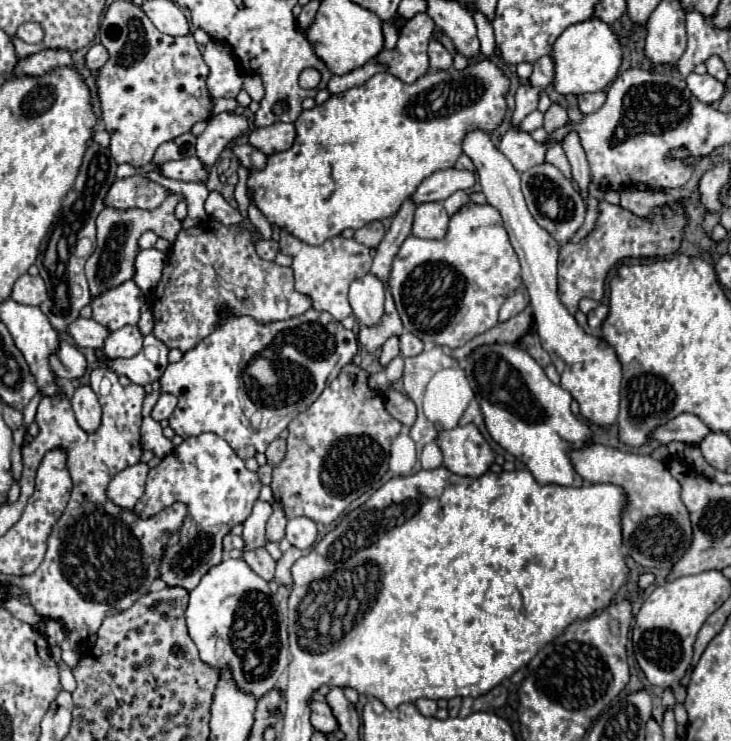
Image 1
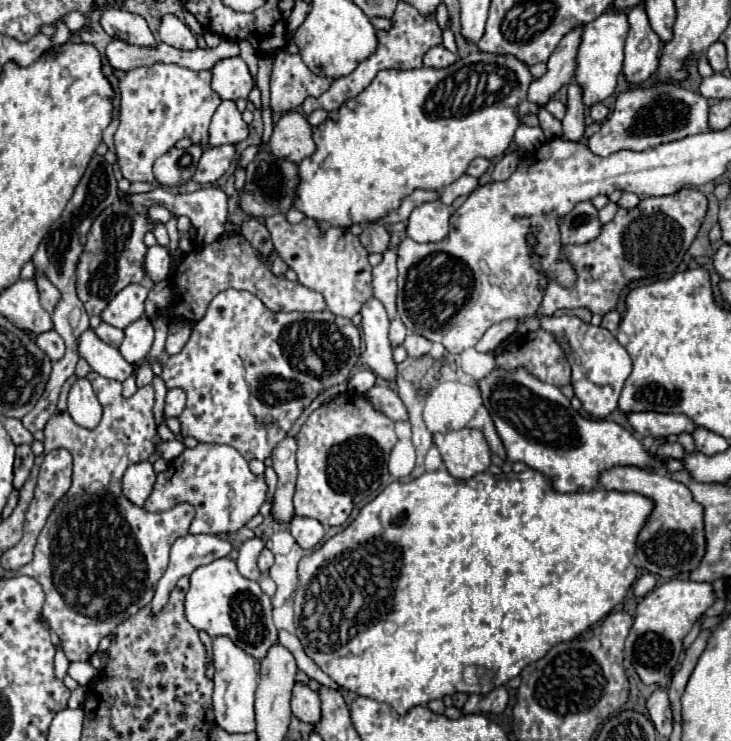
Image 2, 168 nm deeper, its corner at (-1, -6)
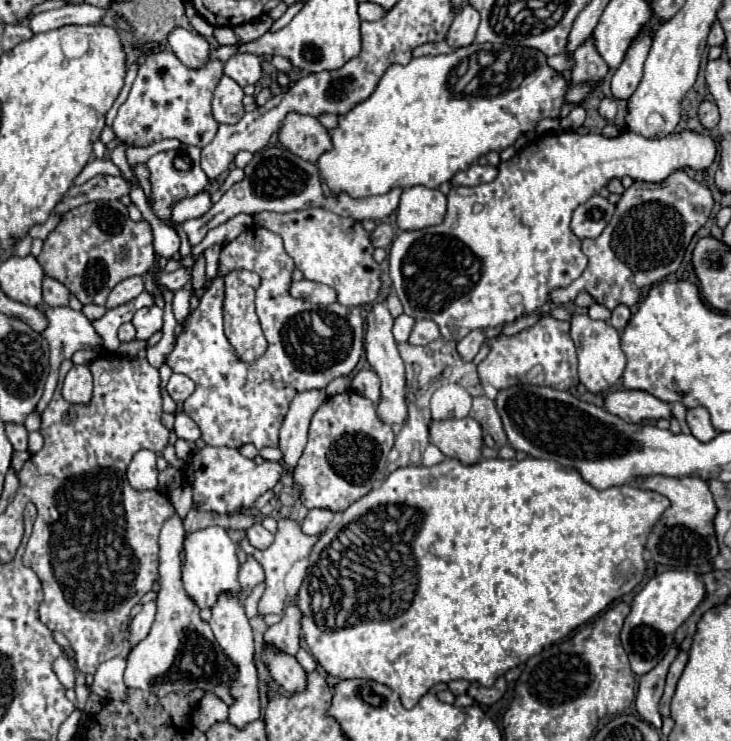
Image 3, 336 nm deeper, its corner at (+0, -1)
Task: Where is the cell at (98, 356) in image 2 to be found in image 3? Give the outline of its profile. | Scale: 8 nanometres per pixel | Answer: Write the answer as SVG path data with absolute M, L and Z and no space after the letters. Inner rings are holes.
M65 306L65 308L45 308L45 314L47 314L47 320L49 320L49 326L43 332L43 336L49 342L49 348L51 348L51 372L49 372L49 378L47 378L47 384L45 384L43 398L37 404L39 412L43 412L45 406L51 402L51 396L53 396L55 386L57 386L59 364L65 358L71 358L77 350L91 350L95 354L101 354L101 350L103 350L103 338L97 334L97 330L93 330L91 320L83 312L75 312L69 306Z

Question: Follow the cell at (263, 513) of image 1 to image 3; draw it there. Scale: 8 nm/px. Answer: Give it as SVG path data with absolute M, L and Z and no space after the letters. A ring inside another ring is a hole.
M249 558L241 564L241 570L239 570L239 582L241 582L241 588L243 588L243 596L247 596L255 584L263 582L263 570L261 570L261 564L255 560L255 558Z

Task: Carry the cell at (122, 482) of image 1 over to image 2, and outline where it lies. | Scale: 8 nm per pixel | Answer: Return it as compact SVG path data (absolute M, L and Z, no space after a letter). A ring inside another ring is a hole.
M140 461L126 469L122 477L122 491L134 505L142 507L144 501L150 497L154 483L156 483L156 473L152 469L152 463Z

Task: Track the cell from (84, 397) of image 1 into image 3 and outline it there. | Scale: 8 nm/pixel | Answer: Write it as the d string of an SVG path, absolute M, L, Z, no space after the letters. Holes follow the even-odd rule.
M73 366L63 382L63 398L73 404L89 404L93 396L93 378L87 366Z

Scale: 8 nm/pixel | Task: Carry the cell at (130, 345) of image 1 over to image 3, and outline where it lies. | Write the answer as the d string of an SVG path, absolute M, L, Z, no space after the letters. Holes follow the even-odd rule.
M157 306L141 308L135 312L131 322L135 326L135 338L149 340L155 332L159 332L163 328L163 310Z

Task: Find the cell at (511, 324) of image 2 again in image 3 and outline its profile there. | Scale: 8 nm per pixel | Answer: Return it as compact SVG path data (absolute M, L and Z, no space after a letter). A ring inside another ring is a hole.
M473 330L461 342L457 342L457 352L465 360L473 360L483 344L485 344L485 332L483 330Z

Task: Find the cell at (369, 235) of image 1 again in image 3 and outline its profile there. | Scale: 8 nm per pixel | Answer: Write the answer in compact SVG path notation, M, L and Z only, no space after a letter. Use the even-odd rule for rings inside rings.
M385 222L377 224L377 228L371 232L371 244L375 248L387 248L391 244L391 240L393 240L393 228Z

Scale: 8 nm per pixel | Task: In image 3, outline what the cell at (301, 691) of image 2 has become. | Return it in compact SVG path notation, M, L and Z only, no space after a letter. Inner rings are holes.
M263 646L263 660L271 672L271 678L283 686L289 694L297 694L297 690L305 690L305 670L299 666L299 662L289 656L283 654L271 646Z

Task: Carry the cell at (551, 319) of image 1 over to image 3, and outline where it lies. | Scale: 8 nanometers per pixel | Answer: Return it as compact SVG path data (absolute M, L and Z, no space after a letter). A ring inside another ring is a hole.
M571 314L569 324L571 324L571 336L577 338L577 342L579 342L579 348L577 348L579 382L591 394L603 394L605 390L613 388L621 380L621 376L625 372L627 358L625 358L625 354L621 350L619 332L609 322L591 320L587 314Z

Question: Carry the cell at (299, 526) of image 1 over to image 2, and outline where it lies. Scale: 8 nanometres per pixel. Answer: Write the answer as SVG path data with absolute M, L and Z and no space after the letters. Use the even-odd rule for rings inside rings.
M298 515L290 523L290 531L302 549L314 549L326 533L320 521L310 519L310 517L298 517Z

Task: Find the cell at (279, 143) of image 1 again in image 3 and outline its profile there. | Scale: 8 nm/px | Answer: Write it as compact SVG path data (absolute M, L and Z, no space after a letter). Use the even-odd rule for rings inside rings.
M289 112L279 128L279 142L299 158L317 162L317 158L331 148L327 128L319 124L315 116Z

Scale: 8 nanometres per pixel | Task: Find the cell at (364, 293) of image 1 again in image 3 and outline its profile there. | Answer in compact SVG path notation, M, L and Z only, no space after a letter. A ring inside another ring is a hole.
M375 302L367 314L367 332L365 332L365 354L373 372L381 378L381 402L377 404L377 414L387 424L403 424L407 418L405 404L405 370L401 356L397 352L397 342L393 340L393 318L383 302Z

